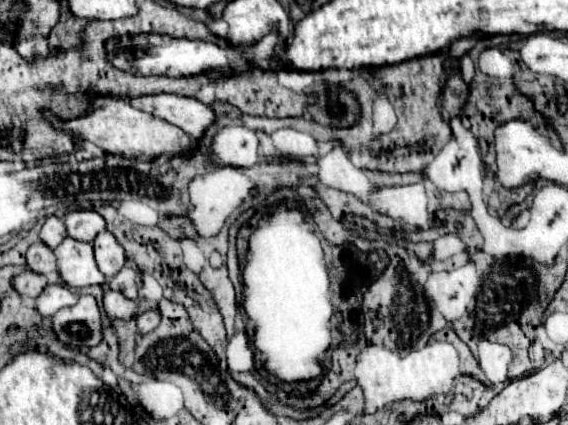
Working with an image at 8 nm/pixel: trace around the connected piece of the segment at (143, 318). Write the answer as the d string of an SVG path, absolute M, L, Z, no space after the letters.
M149 310L149 312L145 312L145 314L139 314L139 316L135 318L135 322L137 322L137 332L139 332L141 336L147 334L147 332L151 332L153 328L157 328L159 320L161 320L159 310Z

